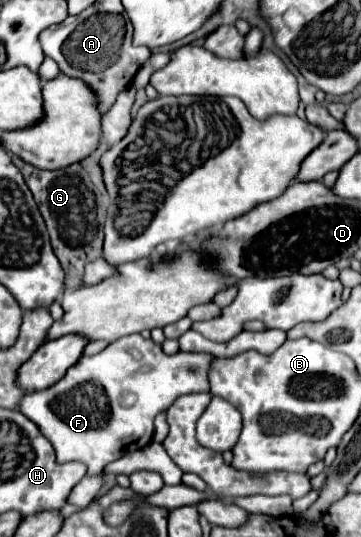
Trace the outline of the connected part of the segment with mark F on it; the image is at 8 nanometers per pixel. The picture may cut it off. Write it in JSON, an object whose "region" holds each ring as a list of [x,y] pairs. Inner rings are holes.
{"region":[[[125,335],[111,345],[107,345],[101,353],[89,355],[87,365],[73,365],[65,373],[63,379],[53,383],[51,387],[43,391],[35,391],[23,397],[21,401],[21,413],[29,417],[39,431],[51,441],[51,445],[57,449],[57,463],[69,463],[69,461],[79,461],[87,465],[87,473],[95,475],[101,473],[103,467],[125,453],[137,451],[145,447],[153,439],[153,419],[157,413],[169,409],[177,395],[187,395],[187,393],[197,393],[197,391],[209,391],[207,383],[207,371],[213,355],[209,353],[185,353],[179,351],[175,355],[163,353],[161,345],[153,343],[151,339],[143,339],[141,335]],[[133,393],[135,403],[123,405],[123,395]],[[105,395],[109,399],[111,415],[105,425]]]}

